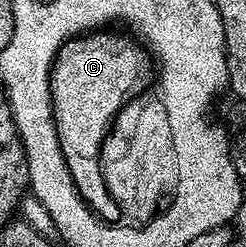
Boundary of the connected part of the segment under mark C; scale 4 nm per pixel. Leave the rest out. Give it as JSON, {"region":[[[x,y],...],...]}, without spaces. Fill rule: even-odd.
{"region":[[[103,28],[67,39],[55,53],[55,62],[51,66],[51,111],[55,117],[61,156],[65,156],[69,176],[84,204],[96,218],[107,224],[118,223],[115,221],[120,221],[121,215],[119,205],[105,184],[99,159],[101,148],[120,108],[137,88],[144,85],[147,58],[149,62],[148,51],[134,37],[126,38],[123,34],[111,32]]]}

